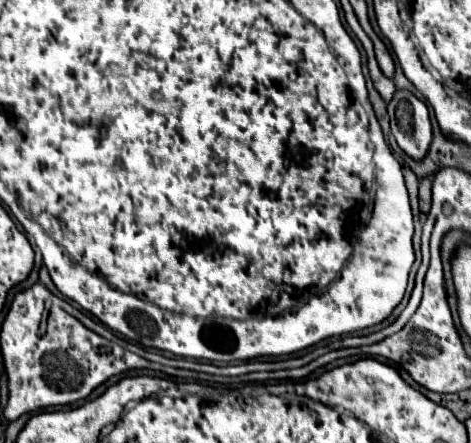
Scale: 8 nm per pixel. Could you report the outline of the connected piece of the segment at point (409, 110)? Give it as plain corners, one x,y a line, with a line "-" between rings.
395,91
387,109
391,133
397,145
411,159
423,161
431,145
431,123
427,105
407,91

